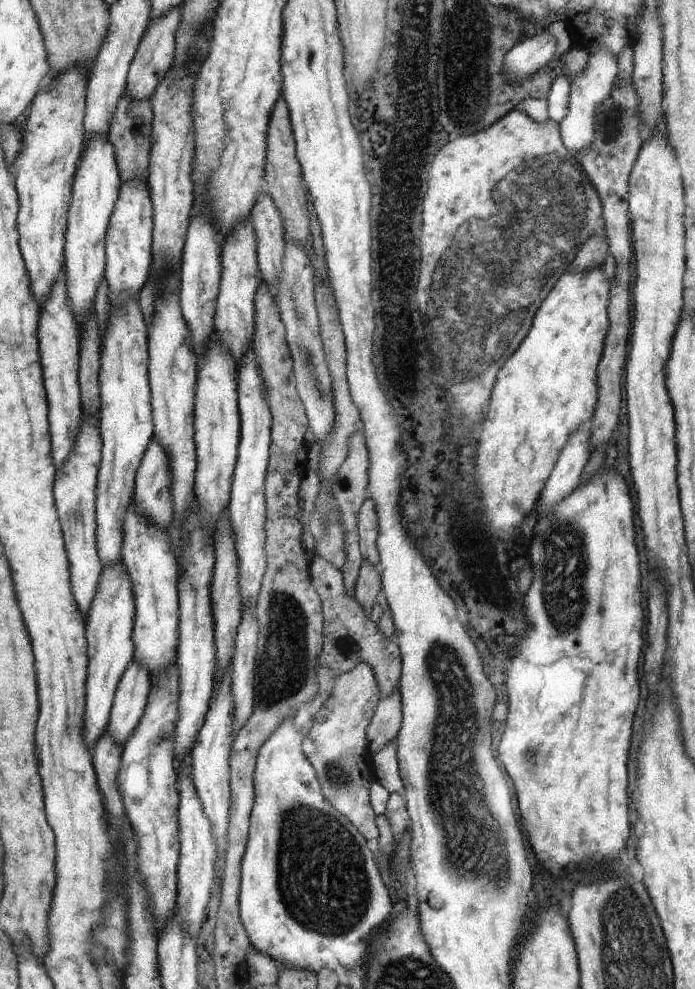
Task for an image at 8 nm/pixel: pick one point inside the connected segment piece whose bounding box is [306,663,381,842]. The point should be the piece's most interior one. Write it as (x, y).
(341, 755)

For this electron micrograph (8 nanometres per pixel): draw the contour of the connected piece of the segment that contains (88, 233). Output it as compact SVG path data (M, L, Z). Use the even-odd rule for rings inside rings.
M92 136L82 155L77 178L74 179L73 202L69 208L68 234L65 235L65 275L67 295L78 322L92 314L92 300L98 282L104 276L105 243L116 202L120 198L122 176L118 168L115 146L108 136Z

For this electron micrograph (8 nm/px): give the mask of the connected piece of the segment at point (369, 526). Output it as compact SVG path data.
M372 498L364 501L364 504L360 507L357 516L357 531L359 534L359 551L363 556L363 560L374 565L375 569L381 574L383 568L377 549L379 516Z

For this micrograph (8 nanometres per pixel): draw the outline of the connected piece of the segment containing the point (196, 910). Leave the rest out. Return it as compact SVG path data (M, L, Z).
M192 754L183 760L177 768L177 784L181 787L181 804L177 810L180 825L181 860L178 863L178 914L187 924L191 935L199 933L202 921L205 919L207 904L212 892L210 891L215 879L215 862L217 858L217 844L210 819L205 815L200 797L196 792L191 767Z

